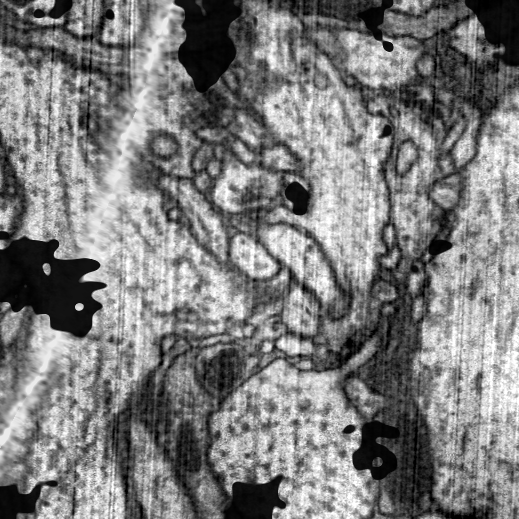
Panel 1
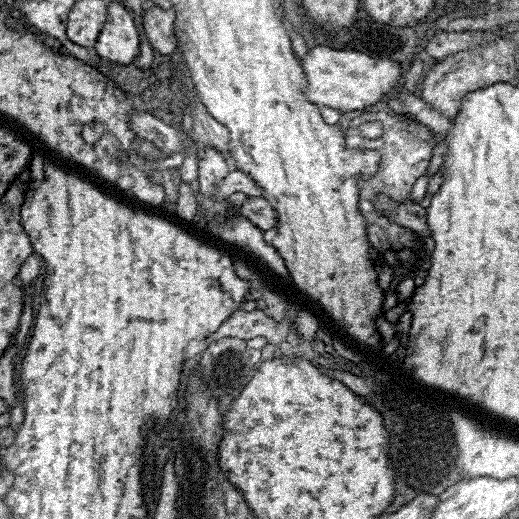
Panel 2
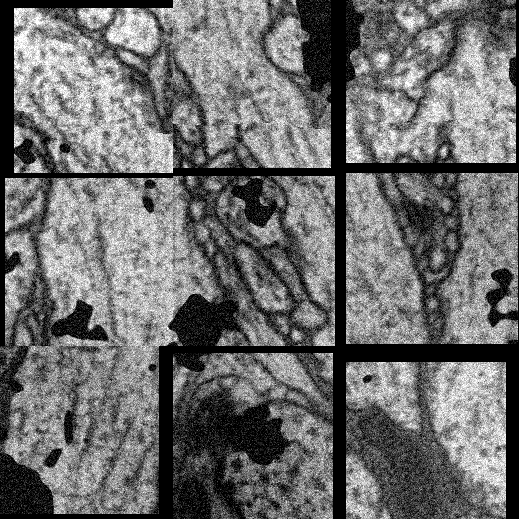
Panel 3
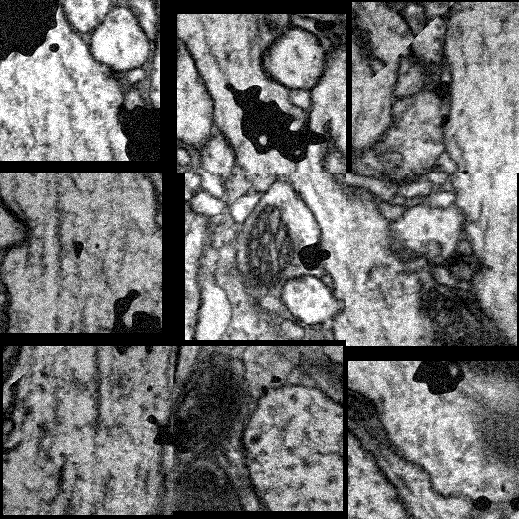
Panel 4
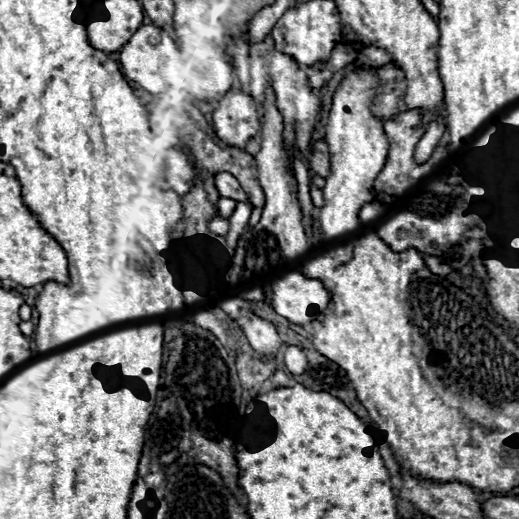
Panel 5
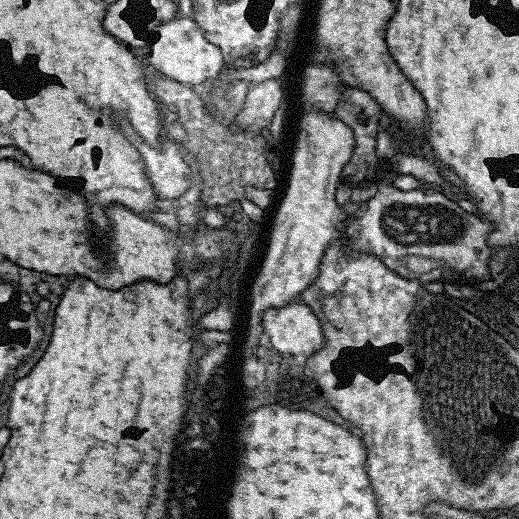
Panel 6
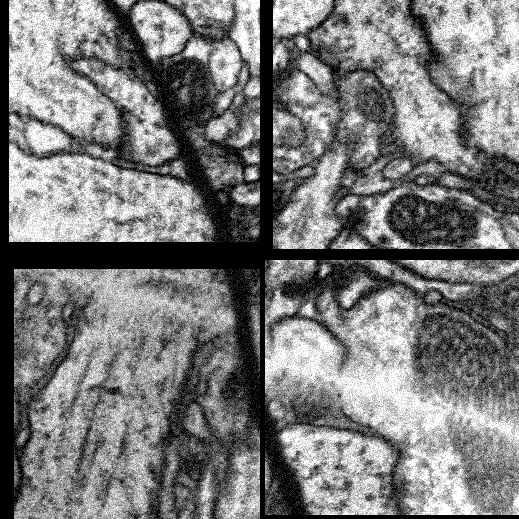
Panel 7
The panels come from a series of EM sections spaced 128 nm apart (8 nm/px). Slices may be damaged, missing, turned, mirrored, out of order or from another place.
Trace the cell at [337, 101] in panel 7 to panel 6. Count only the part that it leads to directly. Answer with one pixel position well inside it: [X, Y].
[315, 89]

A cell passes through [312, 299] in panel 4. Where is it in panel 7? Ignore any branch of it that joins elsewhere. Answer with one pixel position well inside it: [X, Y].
[304, 344]

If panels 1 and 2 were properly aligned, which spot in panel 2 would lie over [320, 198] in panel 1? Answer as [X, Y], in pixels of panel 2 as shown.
[303, 230]

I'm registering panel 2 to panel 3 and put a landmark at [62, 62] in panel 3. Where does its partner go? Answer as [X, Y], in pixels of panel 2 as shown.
[54, 76]

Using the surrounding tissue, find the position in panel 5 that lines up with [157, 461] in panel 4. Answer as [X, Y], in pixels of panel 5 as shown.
[138, 455]

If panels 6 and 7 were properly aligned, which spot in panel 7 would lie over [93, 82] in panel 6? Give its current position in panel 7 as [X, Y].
[92, 51]

